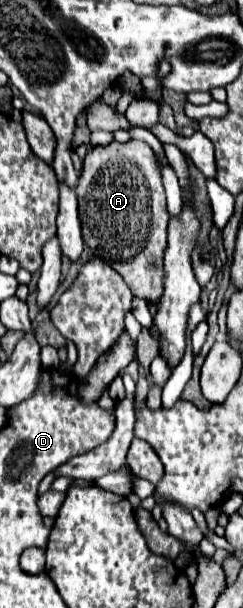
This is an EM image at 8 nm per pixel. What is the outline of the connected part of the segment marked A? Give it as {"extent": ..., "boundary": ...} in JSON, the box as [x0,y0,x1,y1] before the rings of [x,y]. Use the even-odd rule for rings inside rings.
{"extent":[76,140,170,304],"boundary":[[[132,140],[126,144],[110,142],[106,146],[94,146],[88,150],[84,158],[84,170],[76,188],[80,200],[80,222],[84,244],[96,258],[102,258],[108,266],[112,266],[130,286],[132,294],[146,300],[146,304],[158,304],[164,290],[164,252],[166,252],[166,234],[170,214],[166,210],[166,196],[162,186],[160,166],[152,148],[146,142]]]}

